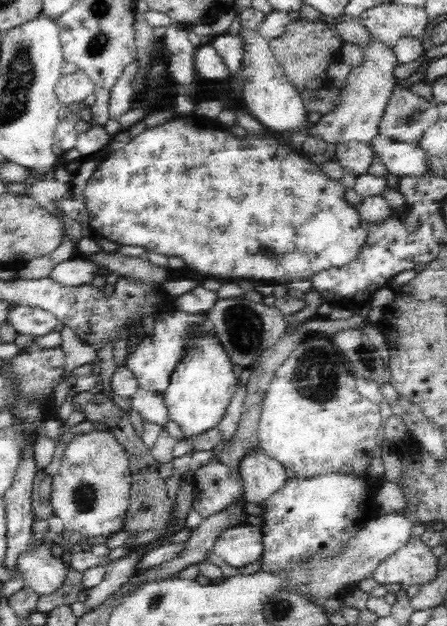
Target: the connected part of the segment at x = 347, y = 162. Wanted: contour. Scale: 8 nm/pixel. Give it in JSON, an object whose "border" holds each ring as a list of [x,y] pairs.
{"border":[[[351,141],[336,145],[334,159],[344,169],[352,169],[360,176],[369,171],[369,167],[375,159],[375,152],[370,144]]]}

